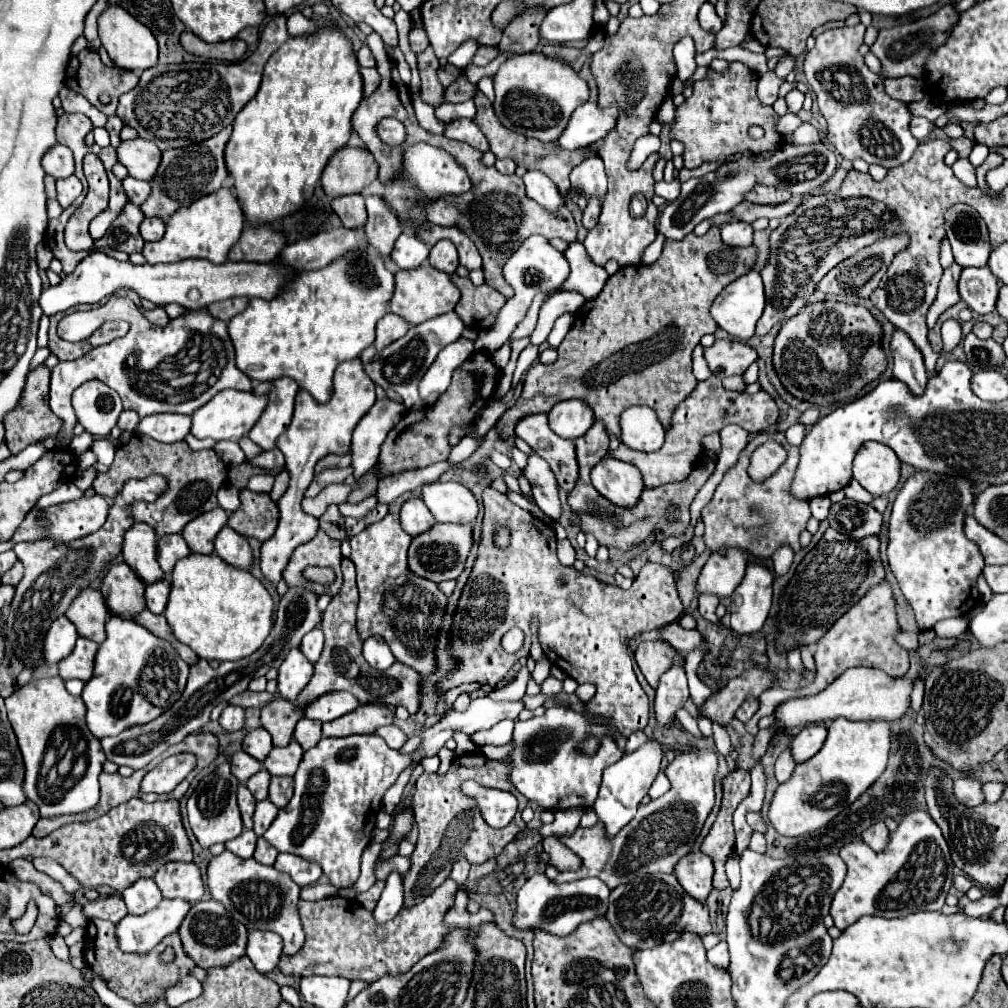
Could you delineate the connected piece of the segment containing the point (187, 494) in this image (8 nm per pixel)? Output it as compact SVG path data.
M134 435L126 445L120 445L116 449L116 459L110 465L108 473L98 473L92 483L92 489L98 495L102 495L104 499L114 501L120 495L124 483L128 483L132 479L142 479L142 477L148 477L154 473L166 477L166 481L168 481L168 489L160 495L160 501L130 503L126 507L126 511L130 513L130 517L134 521L148 523L156 531L158 537L168 535L168 533L180 533L188 521L218 507L216 491L226 481L224 461L212 449L192 451L186 445L186 441L158 443L158 441L150 439L148 435Z

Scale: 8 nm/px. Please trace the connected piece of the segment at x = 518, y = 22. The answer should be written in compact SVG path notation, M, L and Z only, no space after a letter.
M532 7L522 11L506 29L504 37L498 43L500 53L514 51L514 53L532 53L540 45L540 25L548 11L542 7Z

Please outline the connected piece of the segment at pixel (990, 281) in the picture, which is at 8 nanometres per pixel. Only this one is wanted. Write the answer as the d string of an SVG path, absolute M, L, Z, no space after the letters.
M988 267L982 269L962 269L960 281L958 281L958 291L962 301L980 315L990 313L996 307L996 297L998 297L998 279L992 275Z

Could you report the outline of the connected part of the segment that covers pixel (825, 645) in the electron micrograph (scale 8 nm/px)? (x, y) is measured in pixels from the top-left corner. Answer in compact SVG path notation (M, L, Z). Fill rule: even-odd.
M888 581L878 583L872 587L848 613L844 613L830 631L818 641L814 661L816 661L816 679L806 689L786 691L786 689L768 689L760 695L760 707L754 713L754 717L746 723L746 729L750 733L758 733L758 721L766 715L774 713L774 707L782 703L782 699L790 699L790 695L810 695L814 691L822 691L822 687L828 687L836 677L840 677L850 667L874 667L882 669L884 673L892 677L902 677L908 671L910 659L908 651L898 645L896 635L900 633L900 623L896 615L896 601L894 593Z

